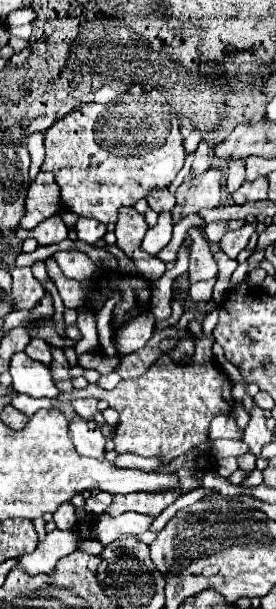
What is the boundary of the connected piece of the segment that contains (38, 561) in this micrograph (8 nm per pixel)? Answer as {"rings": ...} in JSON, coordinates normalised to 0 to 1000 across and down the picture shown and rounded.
{"rings":[[[207,867],[178,874],[170,883],[141,890],[141,897],[112,910],[91,910],[69,920],[69,929],[98,943],[178,943],[192,939],[214,916],[257,910],[272,900],[279,900],[279,883],[250,870]]]}

